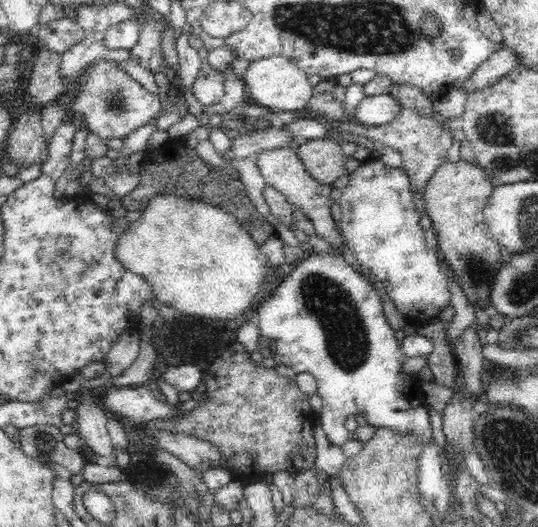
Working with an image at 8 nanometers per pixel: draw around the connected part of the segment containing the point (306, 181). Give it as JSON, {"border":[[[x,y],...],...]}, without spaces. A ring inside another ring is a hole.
{"border":[[[277,147],[271,150],[260,150],[256,156],[258,169],[266,184],[271,185],[293,205],[297,205],[313,221],[314,232],[323,240],[332,244],[335,254],[342,254],[341,246],[346,245],[341,231],[337,228],[335,220],[331,215],[330,192],[331,185],[324,185],[317,182],[305,168],[302,160],[298,157],[298,151],[291,150],[290,147]]]}

